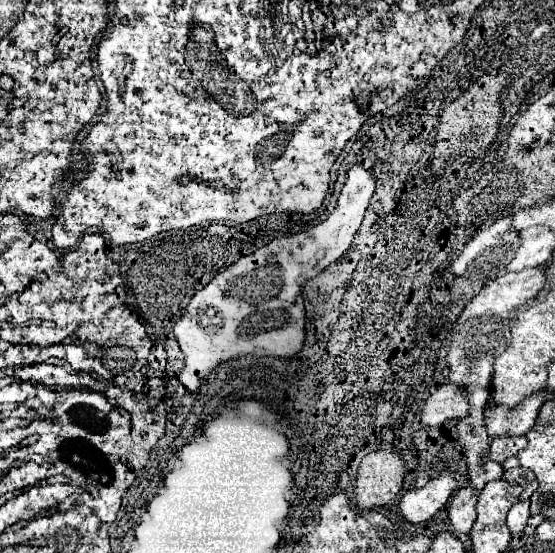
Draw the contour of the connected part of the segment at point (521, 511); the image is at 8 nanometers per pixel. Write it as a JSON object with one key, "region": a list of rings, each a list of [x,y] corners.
{"region":[[[519,500],[517,504],[513,504],[507,514],[507,526],[511,534],[521,536],[523,528],[527,526],[527,518],[529,518],[529,500]]]}

